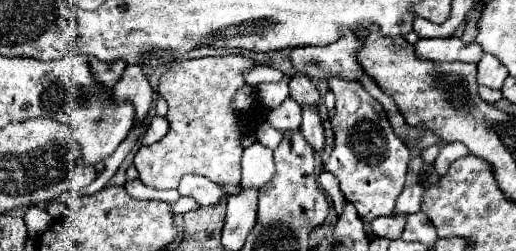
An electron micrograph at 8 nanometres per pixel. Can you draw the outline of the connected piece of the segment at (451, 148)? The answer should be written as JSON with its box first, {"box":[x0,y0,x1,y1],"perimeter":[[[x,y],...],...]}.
{"box":[435,142,469,176],"perimeter":[[[455,142],[446,144],[441,151],[441,154],[437,156],[437,160],[435,160],[435,170],[443,176],[447,170],[449,170],[449,164],[453,162],[453,160],[457,160],[469,154],[467,147],[461,143]]]}

